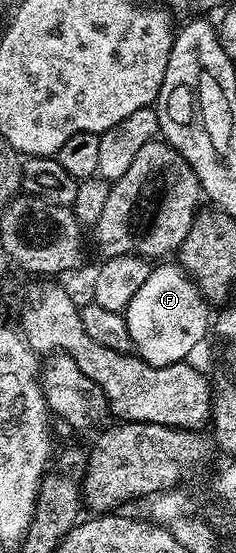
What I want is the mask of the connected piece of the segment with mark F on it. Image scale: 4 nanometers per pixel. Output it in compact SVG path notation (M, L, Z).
M179 263L157 264L150 268L149 277L130 298L122 315L135 355L150 366L161 368L187 361L188 355L203 342L204 335L210 332L210 305Z

